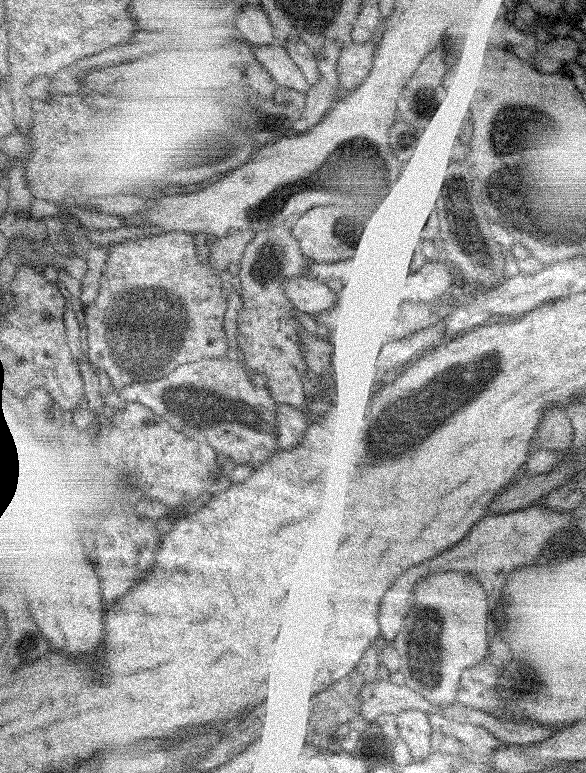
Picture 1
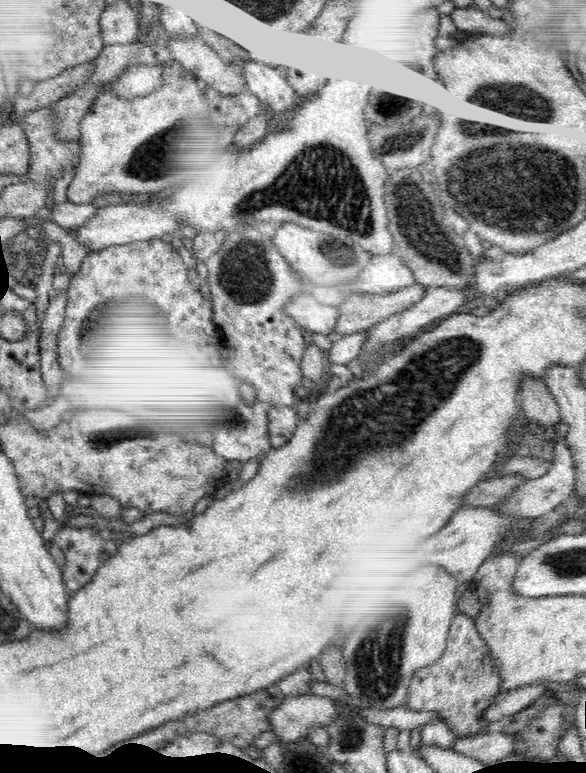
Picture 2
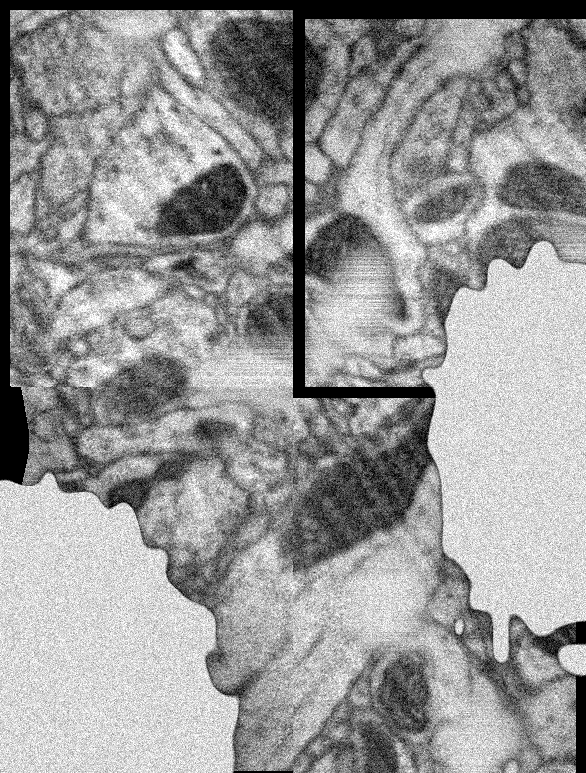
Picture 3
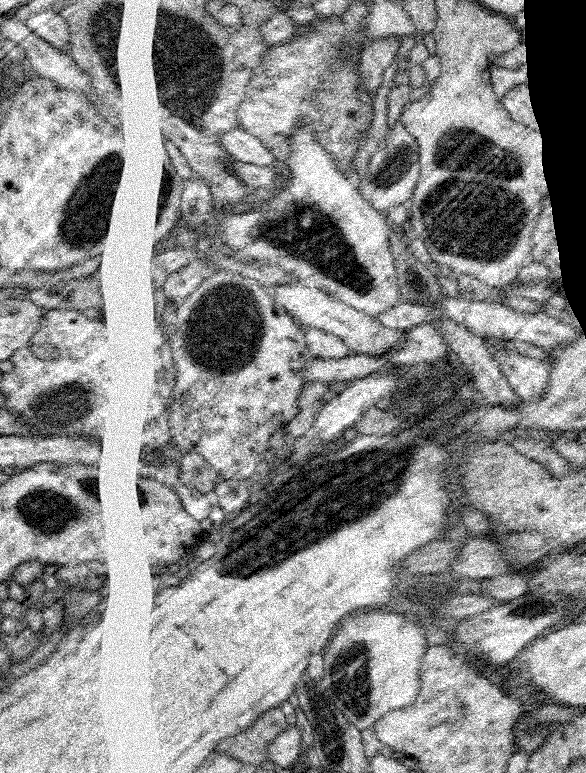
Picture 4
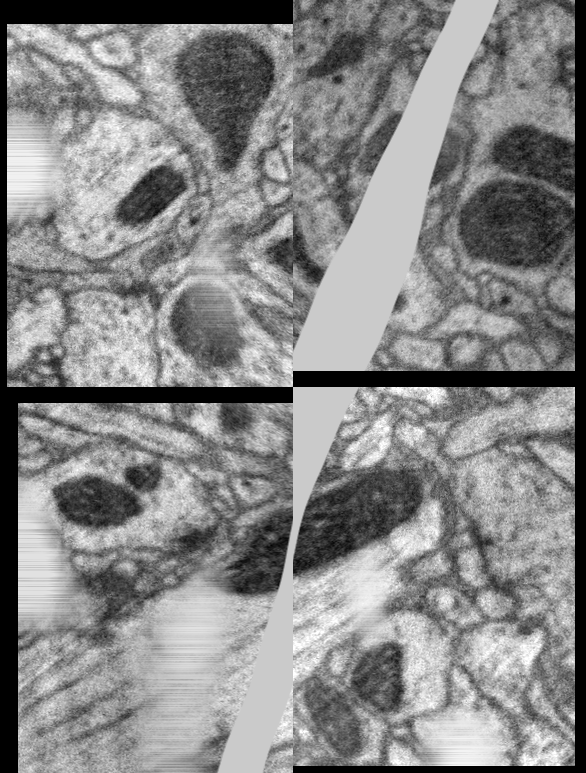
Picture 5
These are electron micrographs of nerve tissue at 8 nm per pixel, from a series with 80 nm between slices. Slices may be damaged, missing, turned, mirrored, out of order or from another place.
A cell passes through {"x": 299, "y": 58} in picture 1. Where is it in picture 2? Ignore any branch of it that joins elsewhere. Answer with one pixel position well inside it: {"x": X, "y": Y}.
{"x": 269, "y": 85}

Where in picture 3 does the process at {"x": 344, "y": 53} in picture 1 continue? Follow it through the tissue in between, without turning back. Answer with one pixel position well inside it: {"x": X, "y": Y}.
{"x": 340, "y": 140}

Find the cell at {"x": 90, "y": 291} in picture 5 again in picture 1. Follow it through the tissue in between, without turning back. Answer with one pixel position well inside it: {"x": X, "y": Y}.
{"x": 158, "y": 310}

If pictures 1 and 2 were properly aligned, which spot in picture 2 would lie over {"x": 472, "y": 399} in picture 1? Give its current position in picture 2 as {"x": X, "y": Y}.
{"x": 452, "y": 389}

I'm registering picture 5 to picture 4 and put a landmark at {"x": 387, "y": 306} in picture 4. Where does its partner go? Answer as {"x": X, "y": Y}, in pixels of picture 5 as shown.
{"x": 419, "y": 323}

